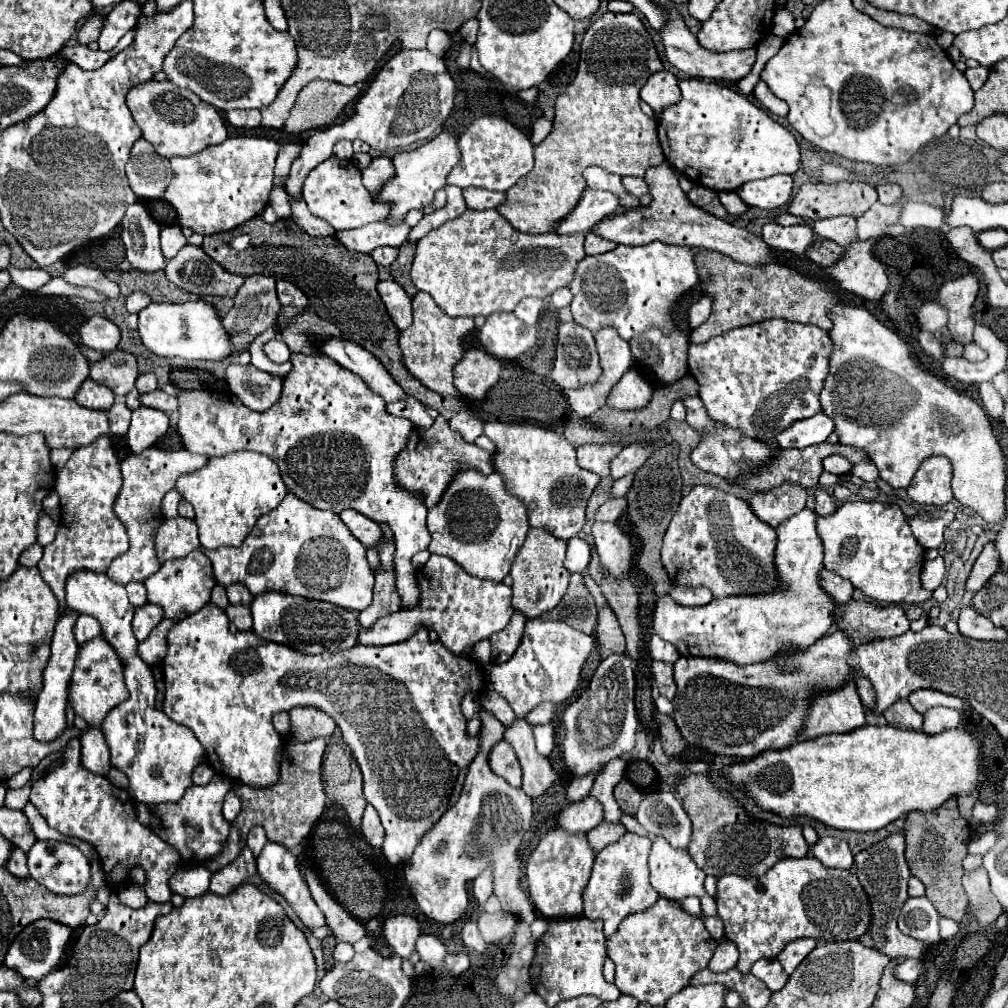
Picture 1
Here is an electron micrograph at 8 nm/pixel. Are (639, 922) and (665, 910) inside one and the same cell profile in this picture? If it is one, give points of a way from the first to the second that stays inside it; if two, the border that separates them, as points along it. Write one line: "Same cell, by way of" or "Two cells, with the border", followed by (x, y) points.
Same cell, by way of (651, 912)

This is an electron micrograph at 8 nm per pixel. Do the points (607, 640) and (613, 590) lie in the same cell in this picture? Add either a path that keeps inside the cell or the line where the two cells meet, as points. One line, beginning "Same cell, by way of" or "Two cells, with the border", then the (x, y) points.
Two cells, with the border (587, 574), (592, 577), (596, 585), (600, 586), (609, 608), (612, 608), (612, 611), (616, 614), (625, 637), (626, 652)

